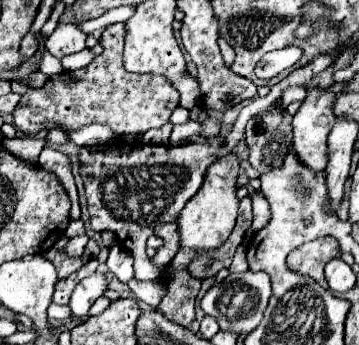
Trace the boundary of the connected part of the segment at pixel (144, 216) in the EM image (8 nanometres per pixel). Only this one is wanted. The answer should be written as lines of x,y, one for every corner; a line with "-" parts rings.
323,52
315,56
309,64
293,70
285,80
275,84
267,96
255,98
251,104
247,104
241,110
237,122
233,124
227,136
209,138
209,144
191,142
185,146
157,146
157,144
141,144
141,142
139,144
113,142
113,144
91,146
81,150
79,164
81,164
81,176
83,176
85,194
89,202
91,226
97,232
103,232
103,230
113,232
119,244
133,254
137,280
157,280
161,276
159,268
151,266
145,254
147,238
155,232
159,224
169,224
177,220
185,202
193,198
201,188
207,168
219,158
231,154
233,148
243,140
245,124
251,118
259,116
261,112
271,112
287,88
305,86
313,76
327,70
335,62
335,56
337,56
335,52
331,54

